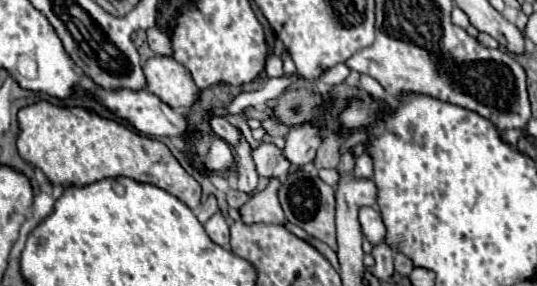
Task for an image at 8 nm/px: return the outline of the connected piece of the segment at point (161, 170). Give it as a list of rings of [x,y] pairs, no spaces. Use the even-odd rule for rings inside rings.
[[[41,100],[33,106],[19,110],[19,128],[21,128],[21,134],[17,140],[17,148],[19,148],[21,158],[25,162],[29,162],[31,166],[41,168],[51,184],[81,188],[85,184],[93,184],[103,178],[127,176],[127,178],[133,178],[135,182],[153,184],[153,186],[173,194],[183,204],[187,204],[191,210],[195,210],[201,204],[201,186],[181,168],[181,164],[175,160],[175,156],[169,152],[169,148],[165,144],[161,144],[155,138],[141,136],[139,132],[135,132],[115,120],[101,118],[83,108],[59,108],[59,106],[53,106],[45,100]]]

